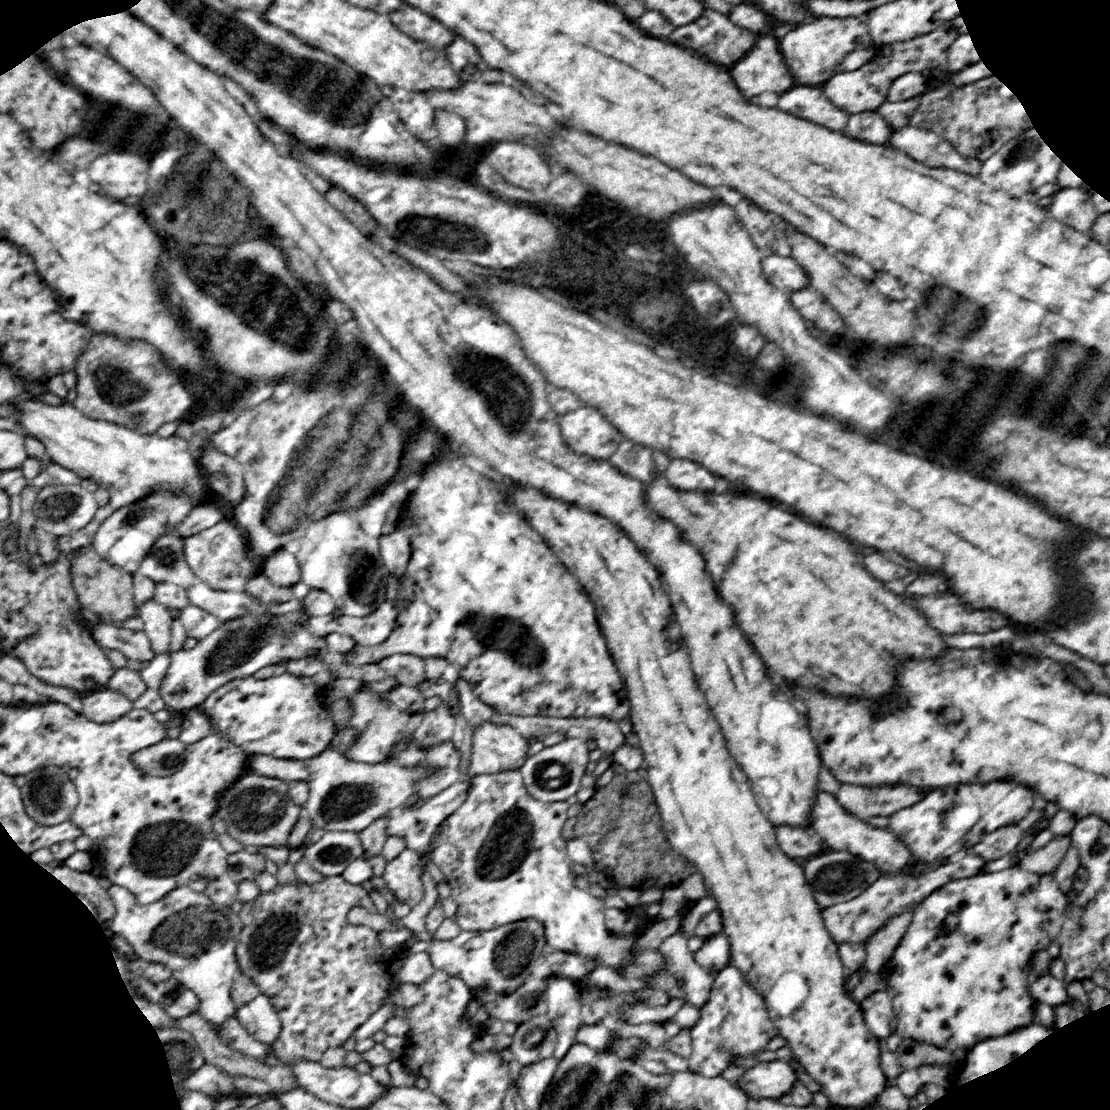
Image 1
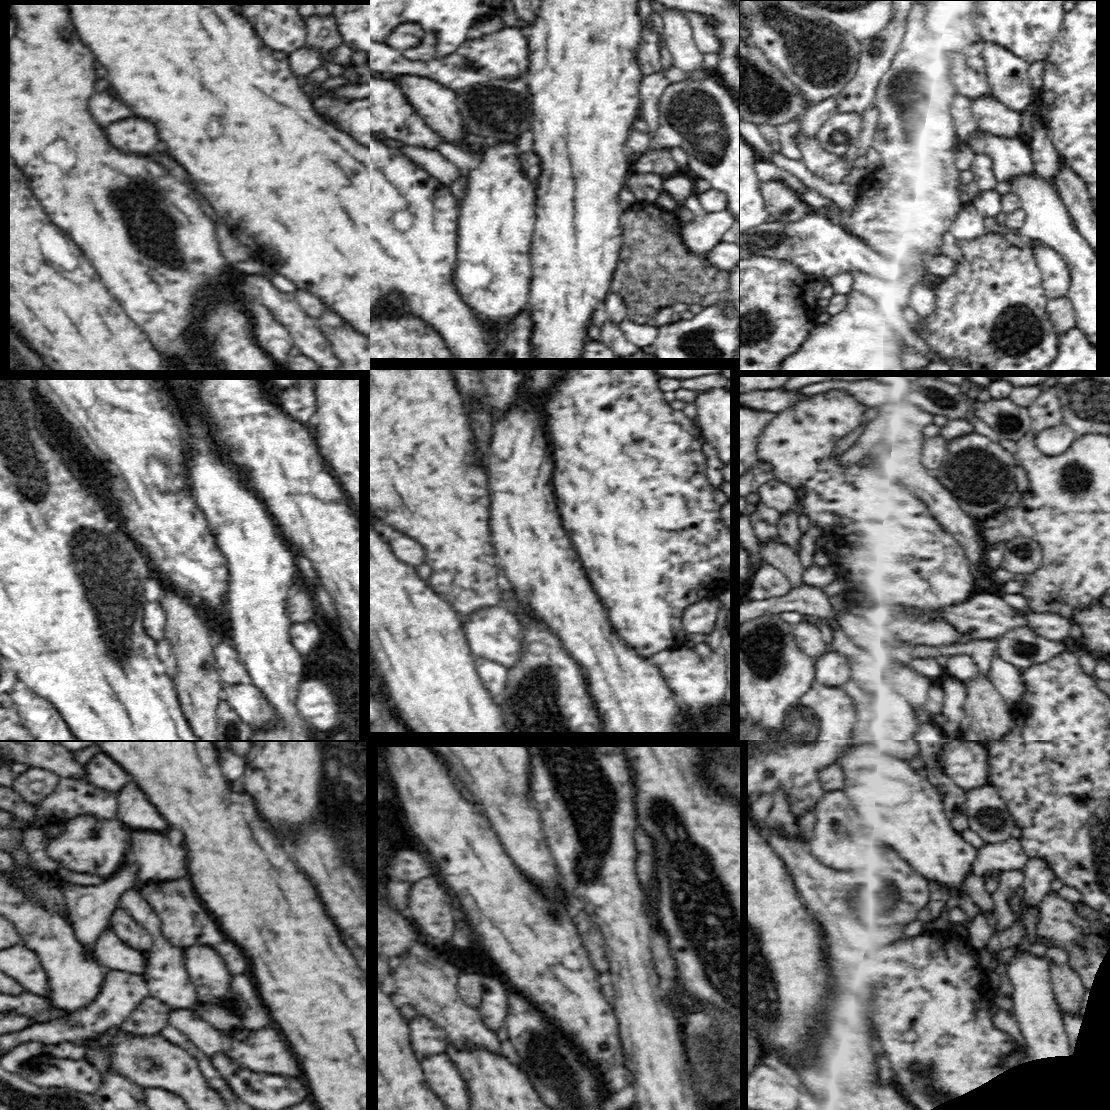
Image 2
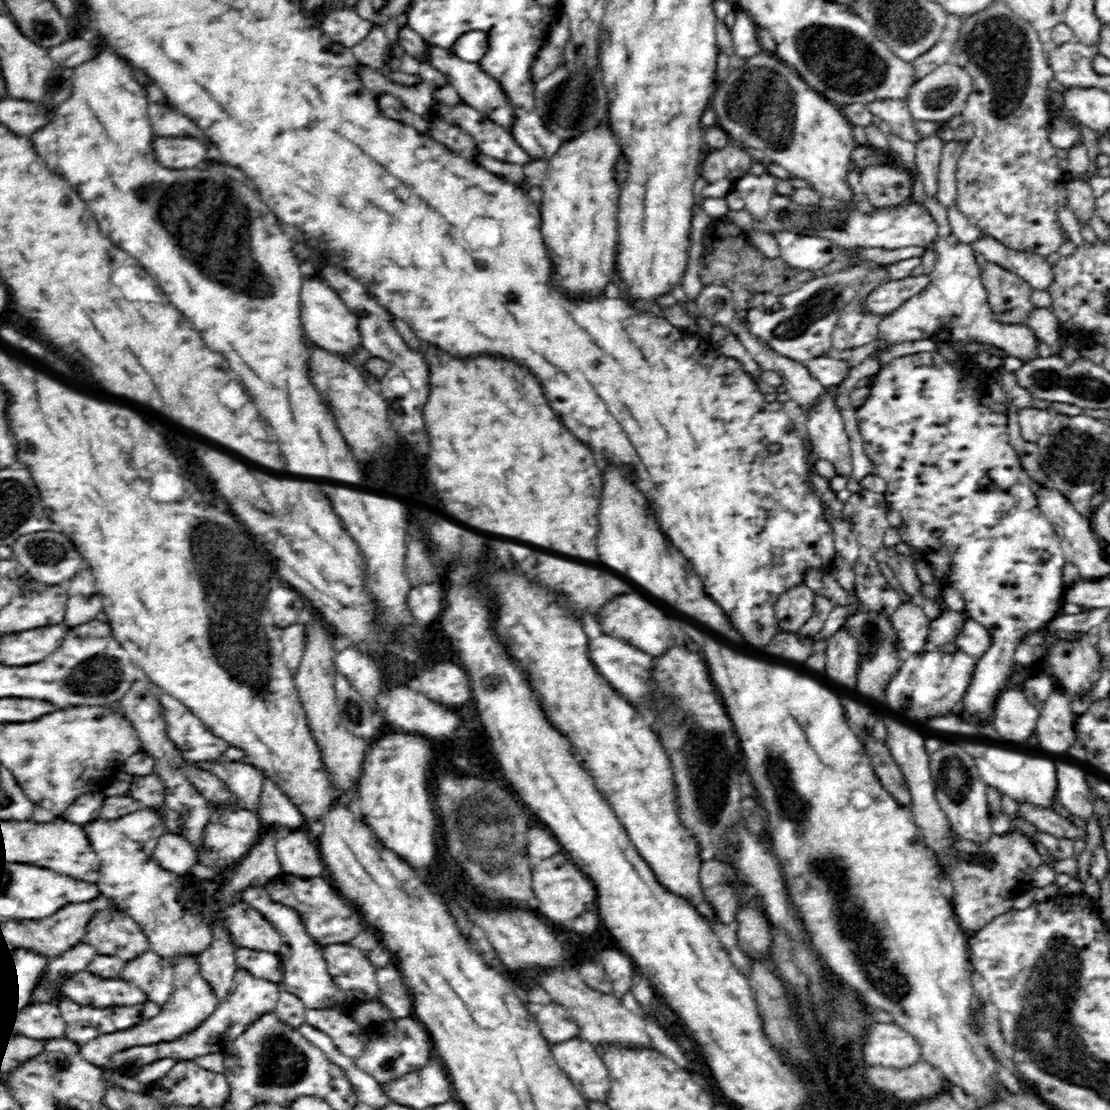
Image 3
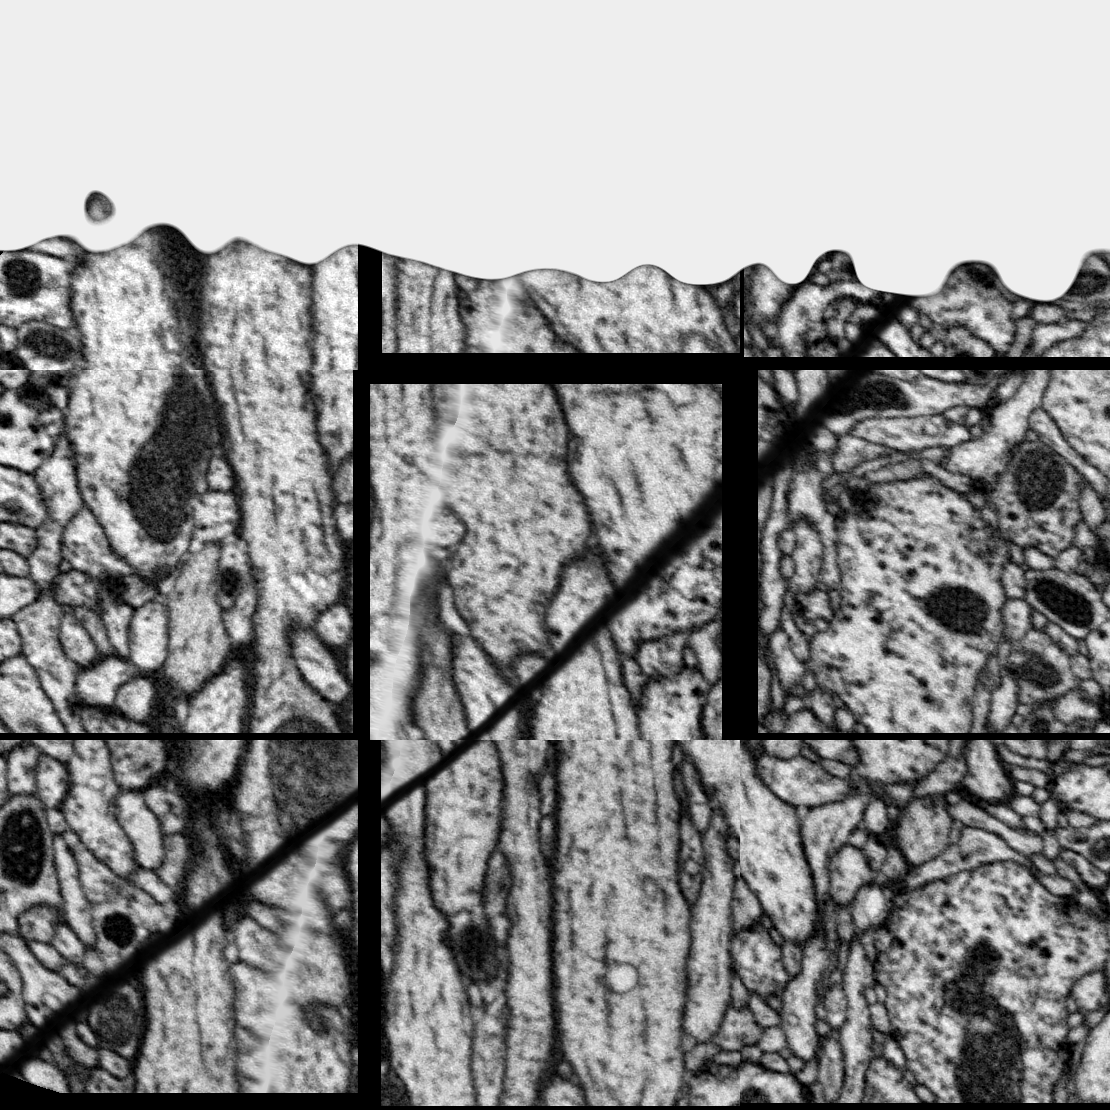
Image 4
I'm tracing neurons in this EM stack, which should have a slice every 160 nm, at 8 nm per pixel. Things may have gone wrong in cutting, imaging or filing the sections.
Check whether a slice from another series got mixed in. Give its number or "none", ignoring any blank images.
none

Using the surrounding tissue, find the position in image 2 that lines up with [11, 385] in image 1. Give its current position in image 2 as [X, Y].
[977, 957]

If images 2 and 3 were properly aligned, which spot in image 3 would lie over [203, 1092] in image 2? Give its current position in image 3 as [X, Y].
[343, 1096]

